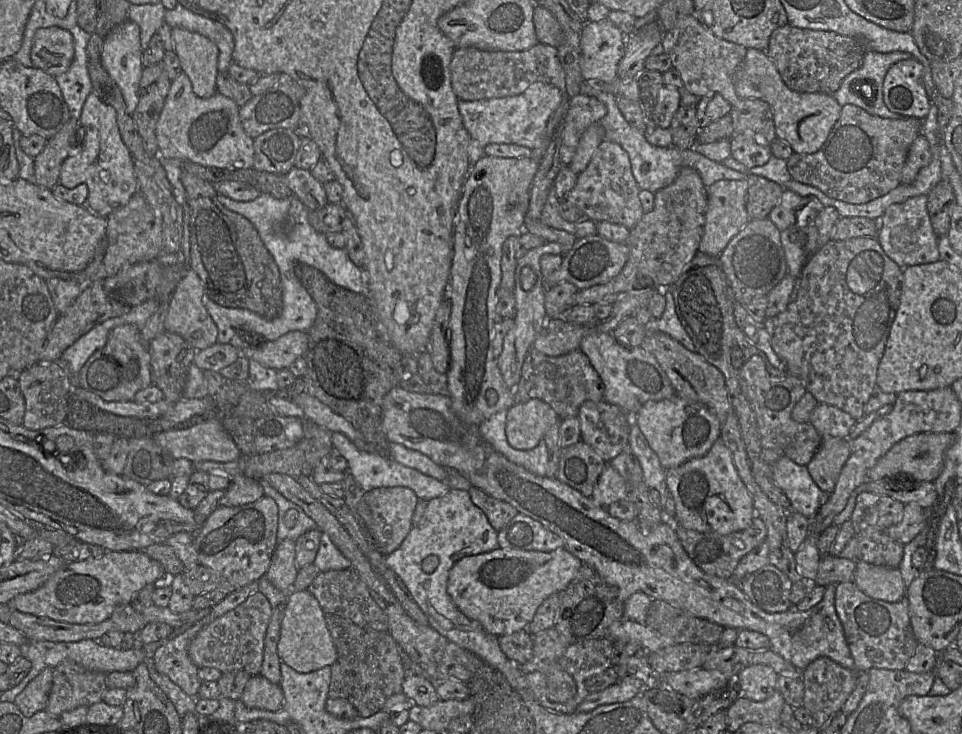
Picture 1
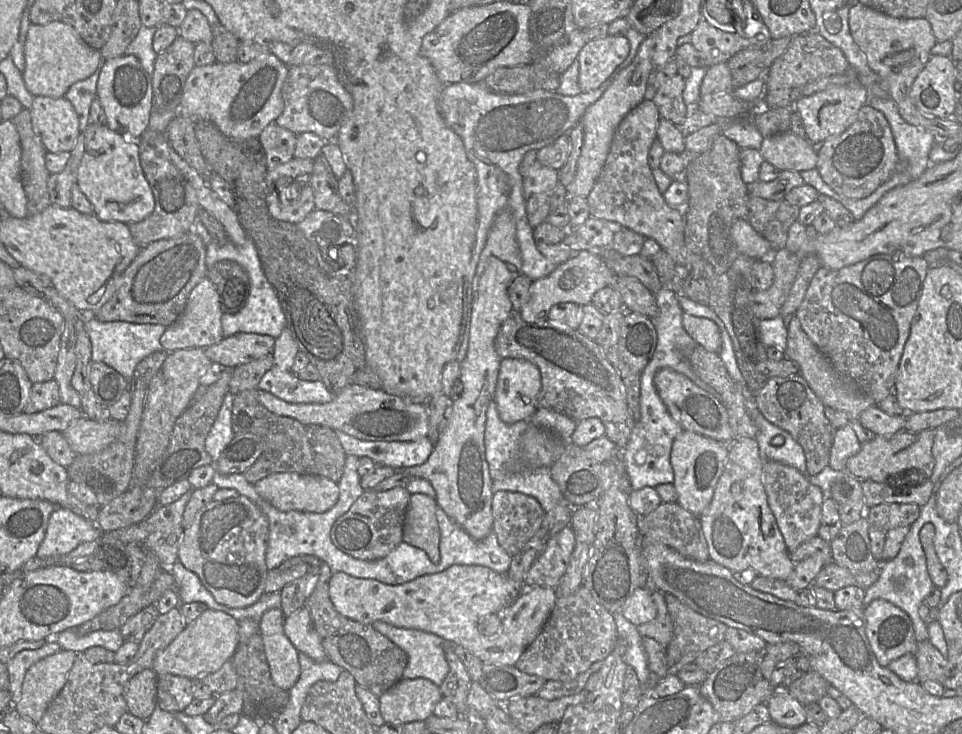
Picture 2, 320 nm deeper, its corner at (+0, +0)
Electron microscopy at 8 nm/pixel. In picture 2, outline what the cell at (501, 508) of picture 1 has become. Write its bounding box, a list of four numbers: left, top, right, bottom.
[491,490,545,557]

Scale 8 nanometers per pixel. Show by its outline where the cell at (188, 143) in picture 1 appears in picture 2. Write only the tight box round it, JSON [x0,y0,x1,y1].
[178,53,289,140]

